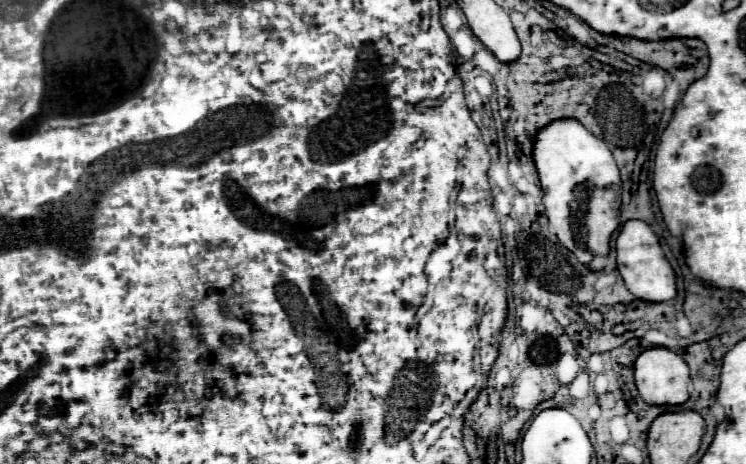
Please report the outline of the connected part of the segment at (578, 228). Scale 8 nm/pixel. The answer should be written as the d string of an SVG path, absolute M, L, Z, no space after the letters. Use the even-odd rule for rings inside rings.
M553 120L533 142L533 162L543 188L543 204L559 242L571 250L581 264L595 254L609 252L609 240L619 226L621 178L611 150L593 136L579 120Z

